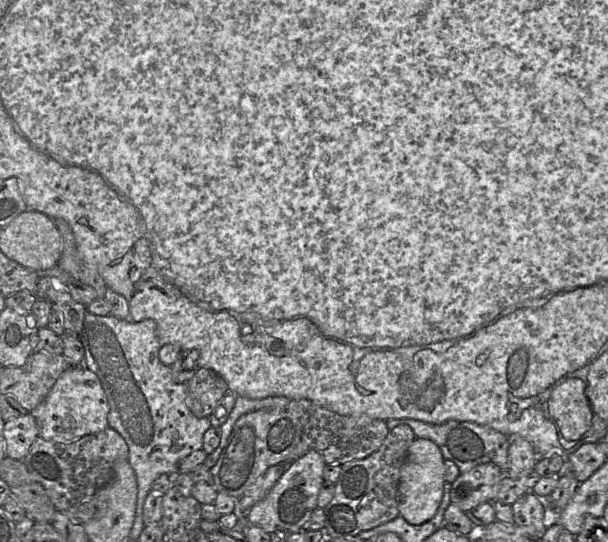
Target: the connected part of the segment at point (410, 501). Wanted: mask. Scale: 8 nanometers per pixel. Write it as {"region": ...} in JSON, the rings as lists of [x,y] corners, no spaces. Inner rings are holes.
{"region":[[[416,437],[409,446],[400,473],[398,487],[399,515],[411,525],[421,525],[432,519],[441,503],[444,484],[444,457],[439,446],[429,439]]]}

